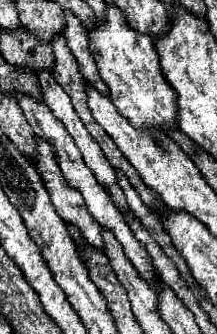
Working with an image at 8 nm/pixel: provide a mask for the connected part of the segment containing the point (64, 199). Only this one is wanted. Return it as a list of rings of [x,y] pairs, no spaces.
[[[39,139],[39,173],[43,175],[43,183],[51,195],[51,201],[59,217],[63,221],[69,221],[71,225],[75,223],[75,227],[79,227],[87,243],[91,243],[99,251],[105,251],[105,243],[101,237],[101,225],[87,211],[83,197],[73,187],[69,187],[69,183],[65,181],[51,153],[51,145],[47,145],[41,139]]]

